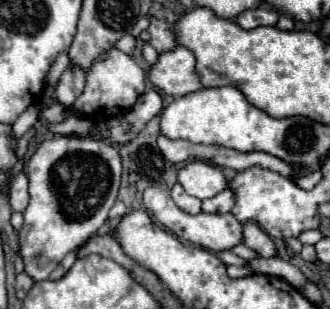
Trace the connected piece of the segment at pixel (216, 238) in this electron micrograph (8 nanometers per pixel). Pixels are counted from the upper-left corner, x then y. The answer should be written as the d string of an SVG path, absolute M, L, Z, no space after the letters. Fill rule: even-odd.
M150 186L144 190L144 208L148 214L152 214L162 226L166 226L170 232L174 232L180 240L186 240L186 242L192 242L192 244L198 244L210 252L222 252L222 250L230 250L232 246L240 244L240 234L242 234L242 224L232 216L232 214L198 214L198 216L192 216L192 214L186 214L184 210L180 210L174 202L172 202L172 196L168 190L164 190L162 186Z

